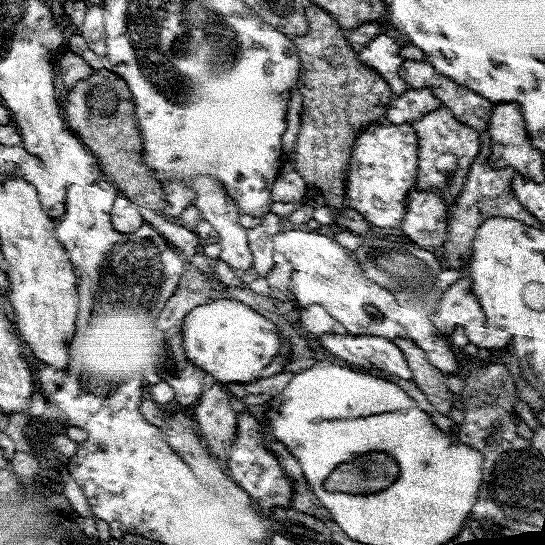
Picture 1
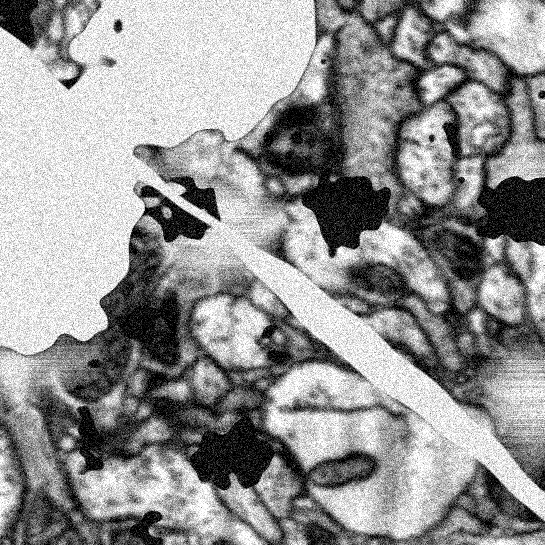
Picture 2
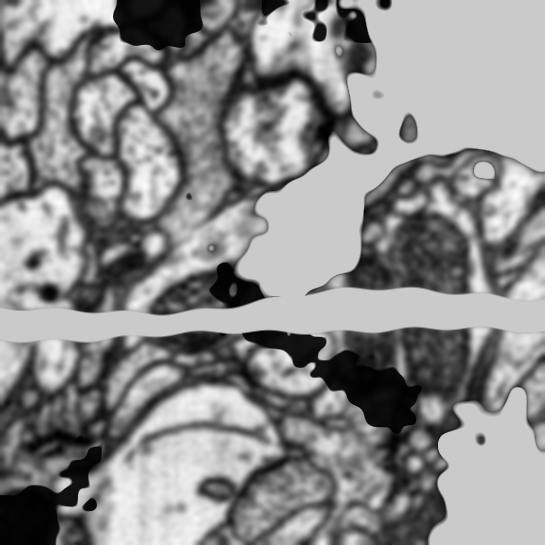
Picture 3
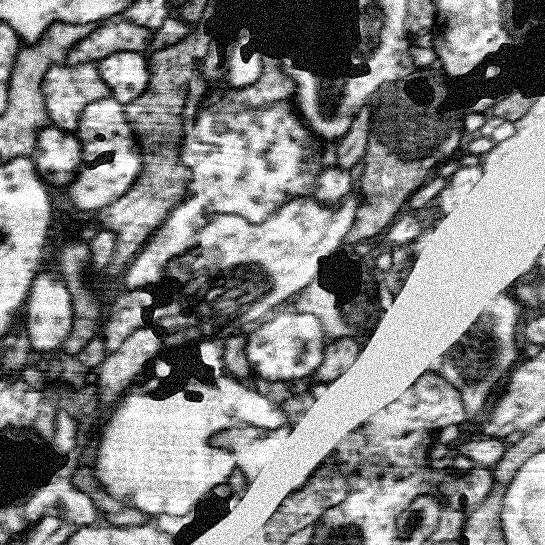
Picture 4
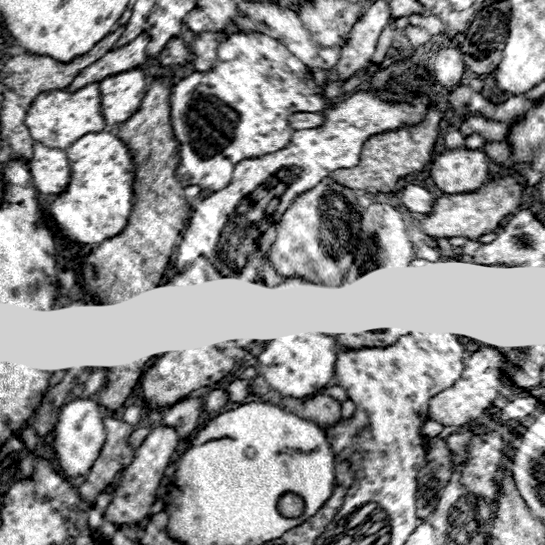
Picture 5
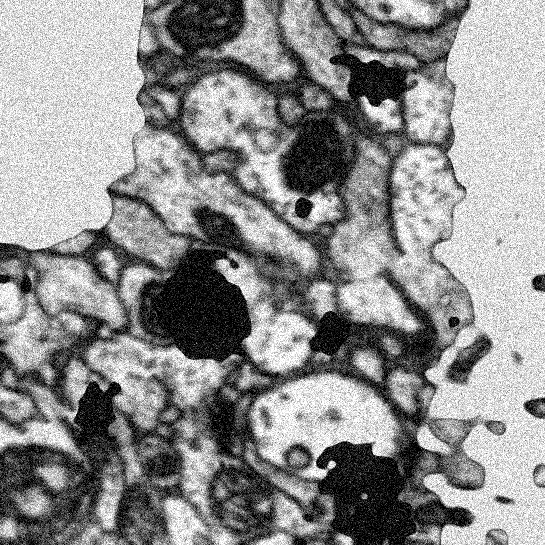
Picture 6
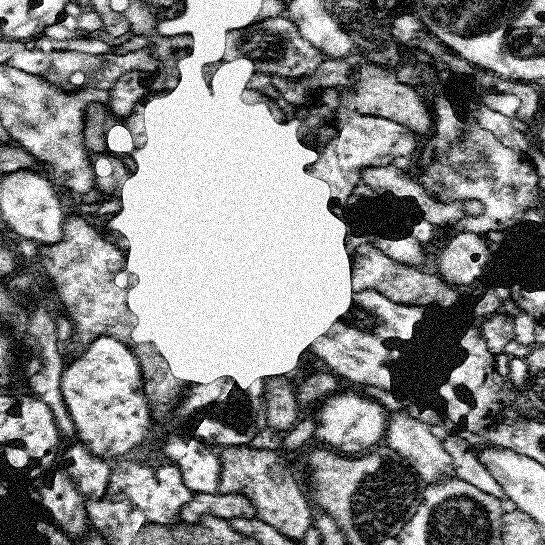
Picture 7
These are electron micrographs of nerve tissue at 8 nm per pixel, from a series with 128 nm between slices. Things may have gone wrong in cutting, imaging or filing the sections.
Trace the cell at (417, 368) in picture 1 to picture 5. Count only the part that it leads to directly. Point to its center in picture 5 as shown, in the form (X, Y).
(190, 364)

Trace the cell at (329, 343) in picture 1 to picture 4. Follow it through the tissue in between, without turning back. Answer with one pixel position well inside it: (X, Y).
(117, 370)

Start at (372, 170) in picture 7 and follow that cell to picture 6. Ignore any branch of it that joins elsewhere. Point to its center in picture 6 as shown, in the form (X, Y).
(67, 284)

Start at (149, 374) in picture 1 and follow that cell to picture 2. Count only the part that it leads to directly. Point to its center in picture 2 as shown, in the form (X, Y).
(140, 382)

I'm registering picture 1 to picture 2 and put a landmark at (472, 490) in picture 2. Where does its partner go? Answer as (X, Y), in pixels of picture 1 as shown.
(479, 501)

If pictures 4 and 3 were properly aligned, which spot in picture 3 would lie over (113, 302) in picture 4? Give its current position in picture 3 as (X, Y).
(117, 353)

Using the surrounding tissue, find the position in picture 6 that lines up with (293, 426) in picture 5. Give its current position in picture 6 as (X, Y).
(288, 391)

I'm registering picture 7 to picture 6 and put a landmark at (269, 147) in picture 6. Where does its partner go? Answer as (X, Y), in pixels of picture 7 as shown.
(294, 392)

